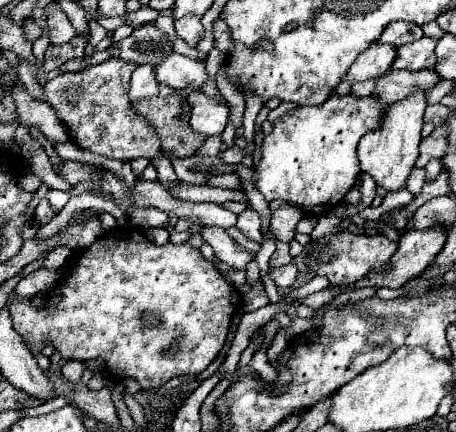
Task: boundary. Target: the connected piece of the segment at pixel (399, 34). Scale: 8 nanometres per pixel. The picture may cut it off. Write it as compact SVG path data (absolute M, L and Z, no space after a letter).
M391 22L387 30L383 30L383 36L379 38L381 44L393 44L393 46L403 46L409 42L415 42L417 38L423 36L423 30L411 22Z

